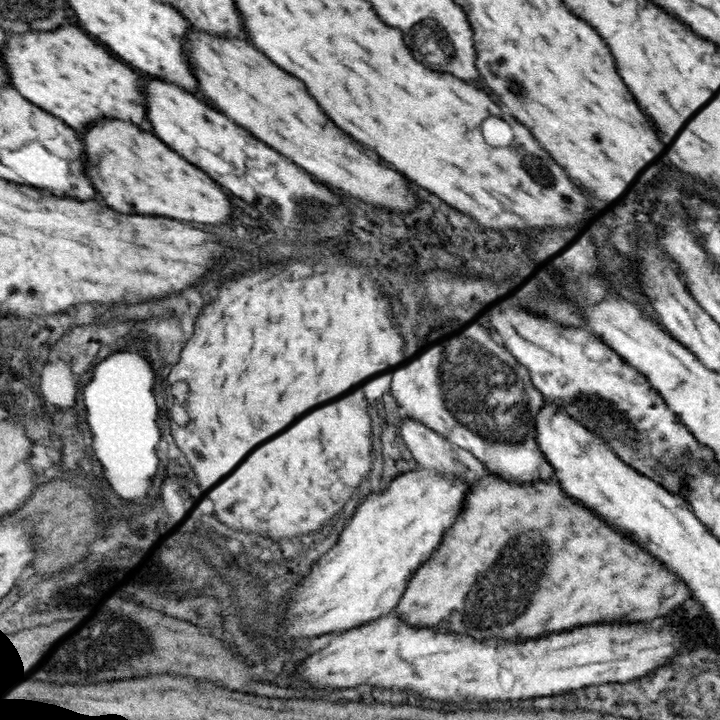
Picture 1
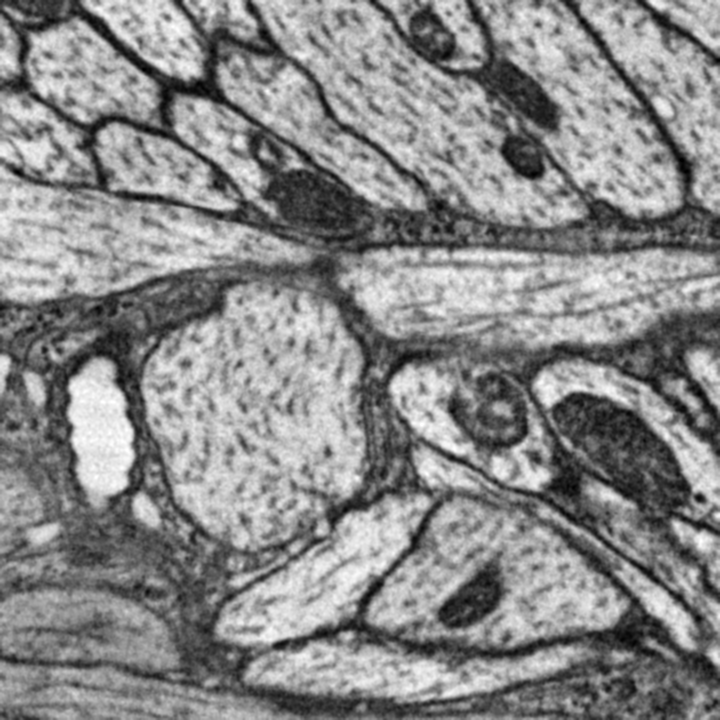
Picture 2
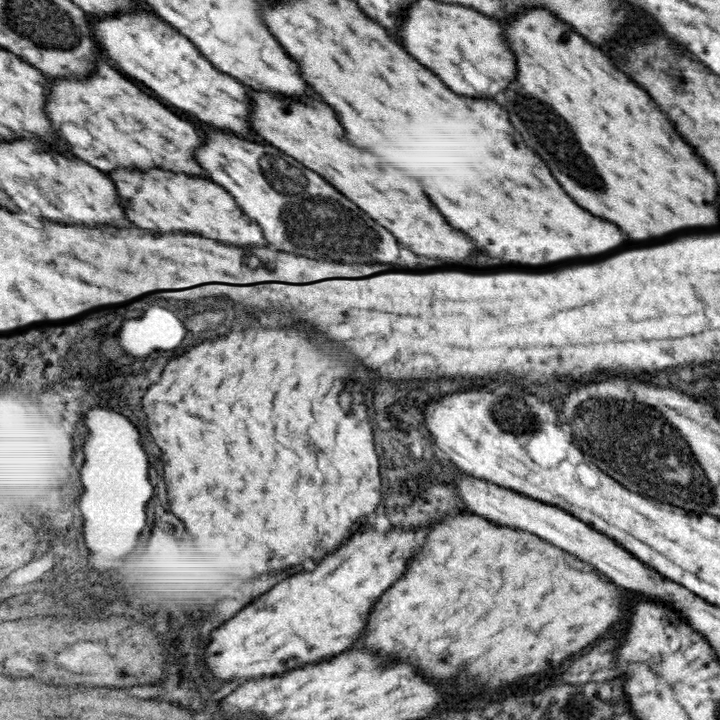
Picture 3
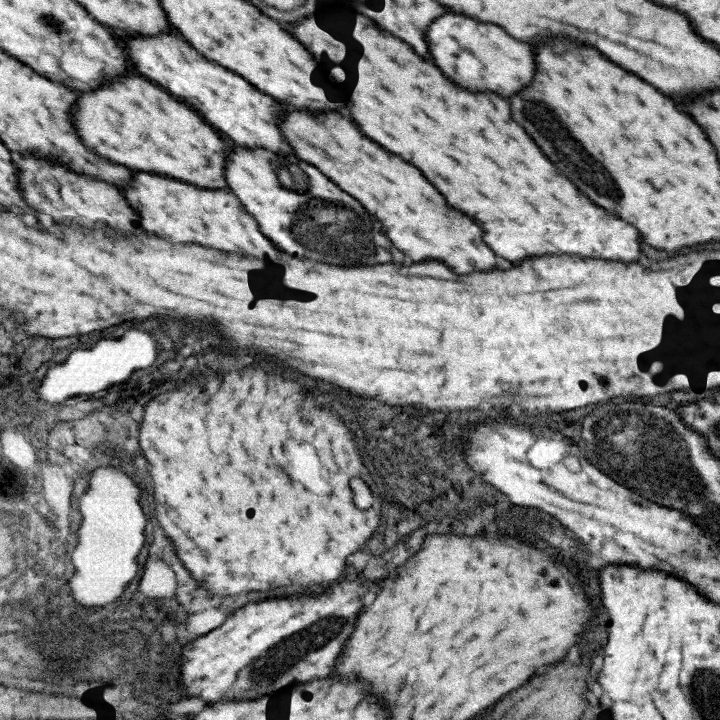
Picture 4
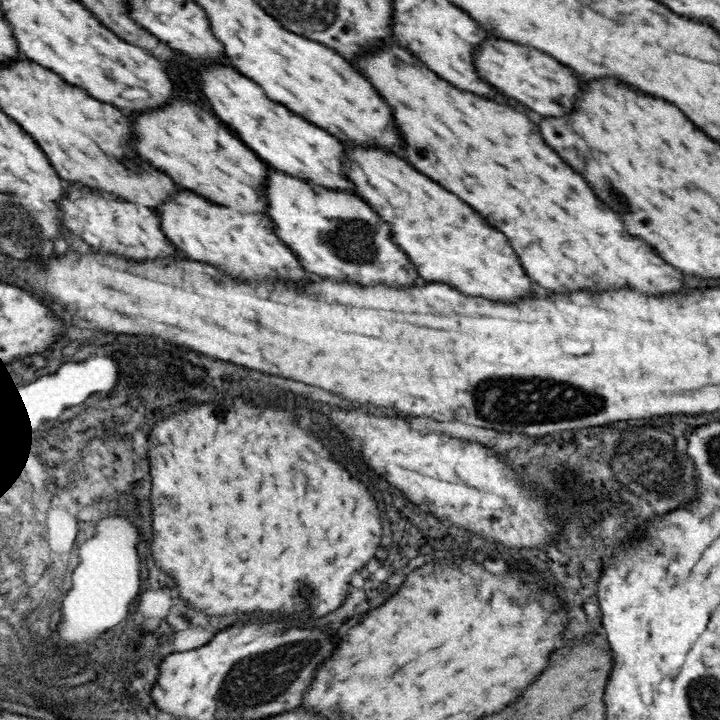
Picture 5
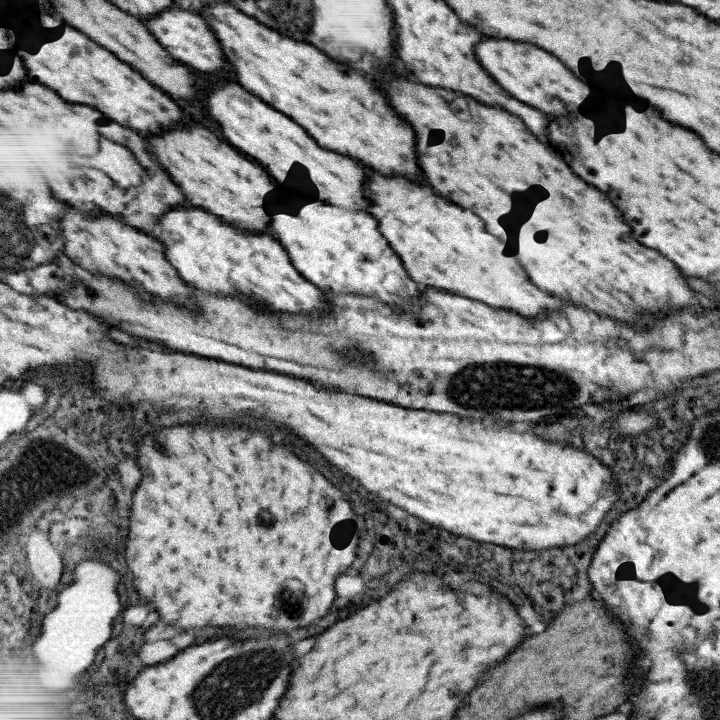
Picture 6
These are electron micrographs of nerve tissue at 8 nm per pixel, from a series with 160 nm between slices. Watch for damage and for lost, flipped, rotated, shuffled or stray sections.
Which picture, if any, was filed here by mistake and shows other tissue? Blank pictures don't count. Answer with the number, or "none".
none

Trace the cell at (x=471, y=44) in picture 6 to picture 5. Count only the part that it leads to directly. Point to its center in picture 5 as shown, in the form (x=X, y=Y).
(x=442, y=36)

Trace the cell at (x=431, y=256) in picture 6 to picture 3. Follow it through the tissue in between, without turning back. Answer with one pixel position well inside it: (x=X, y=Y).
(x=309, y=131)

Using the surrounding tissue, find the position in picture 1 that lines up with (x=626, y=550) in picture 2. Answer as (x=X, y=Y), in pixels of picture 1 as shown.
(x=642, y=549)

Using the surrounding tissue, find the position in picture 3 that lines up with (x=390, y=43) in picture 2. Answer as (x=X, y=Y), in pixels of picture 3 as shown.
(x=396, y=61)

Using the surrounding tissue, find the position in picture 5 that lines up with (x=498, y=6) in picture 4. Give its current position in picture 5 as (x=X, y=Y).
(x=520, y=17)

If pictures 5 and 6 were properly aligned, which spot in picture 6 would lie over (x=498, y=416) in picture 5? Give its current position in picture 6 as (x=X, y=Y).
(x=486, y=405)

